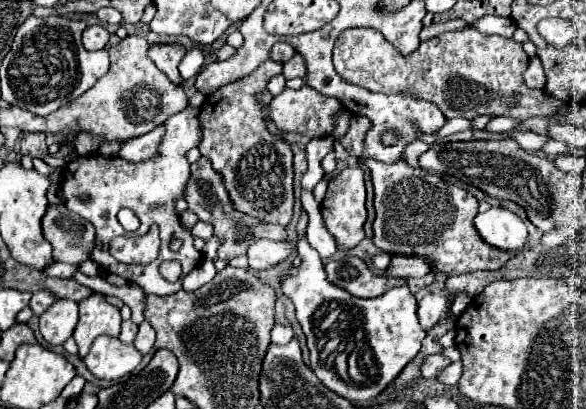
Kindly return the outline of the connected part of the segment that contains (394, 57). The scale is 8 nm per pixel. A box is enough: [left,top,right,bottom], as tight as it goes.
[334,28,564,121]

